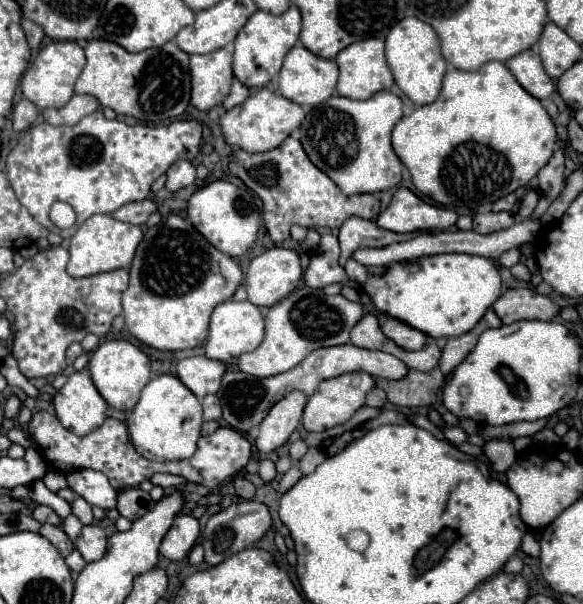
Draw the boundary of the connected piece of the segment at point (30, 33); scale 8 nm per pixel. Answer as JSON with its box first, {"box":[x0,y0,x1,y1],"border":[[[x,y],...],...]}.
{"box":[22,19,44,49],"border":[[[22,19],[22,29],[24,29],[24,33],[26,33],[28,45],[30,45],[32,49],[38,49],[40,43],[42,43],[42,39],[44,39],[44,29],[42,29],[40,25],[32,23],[30,19]]]}

